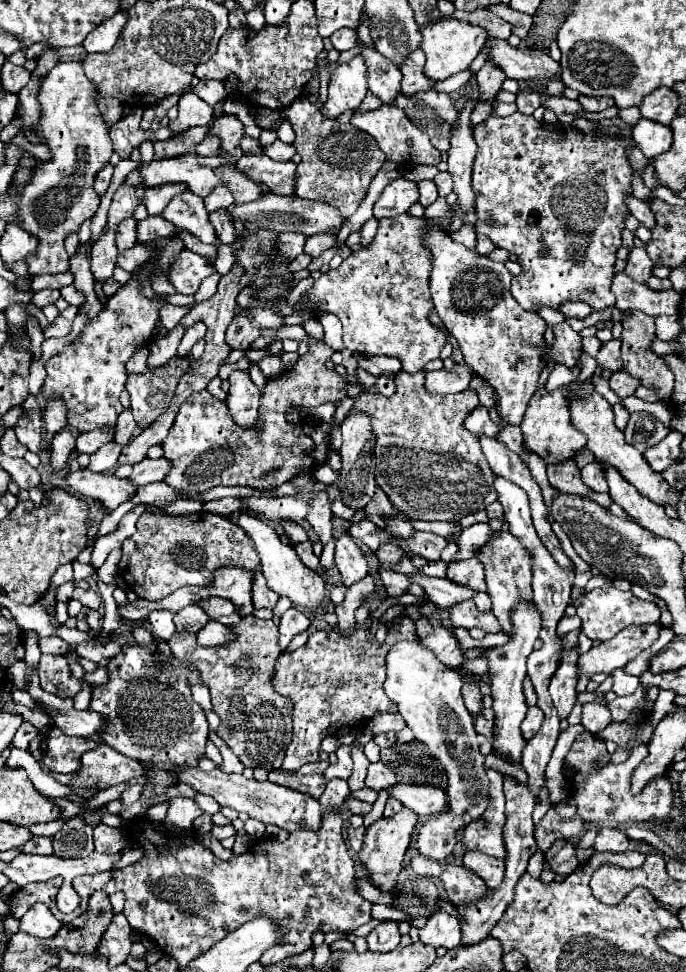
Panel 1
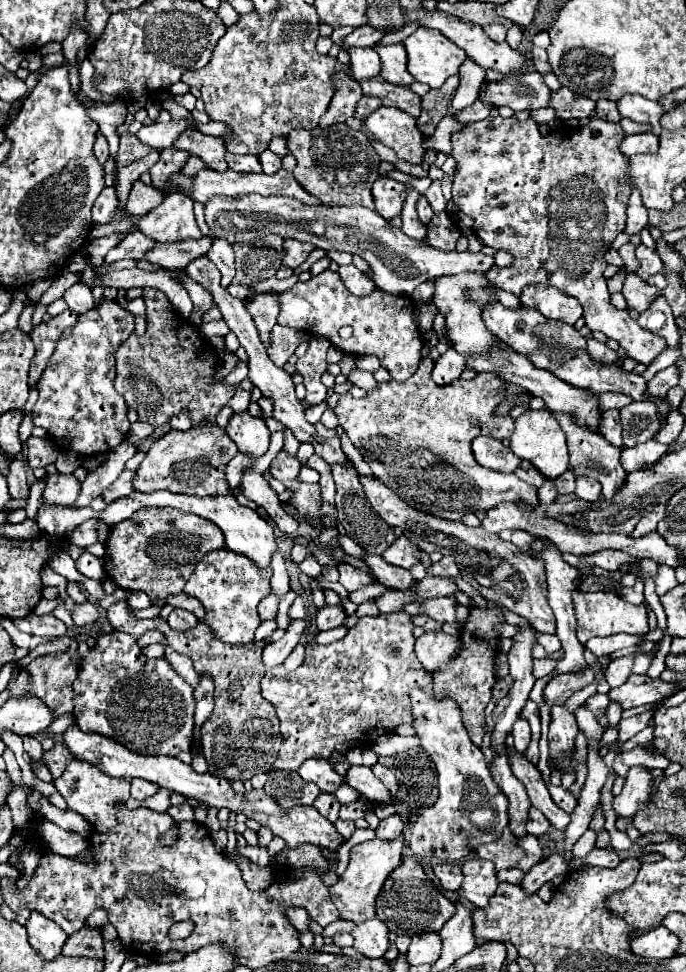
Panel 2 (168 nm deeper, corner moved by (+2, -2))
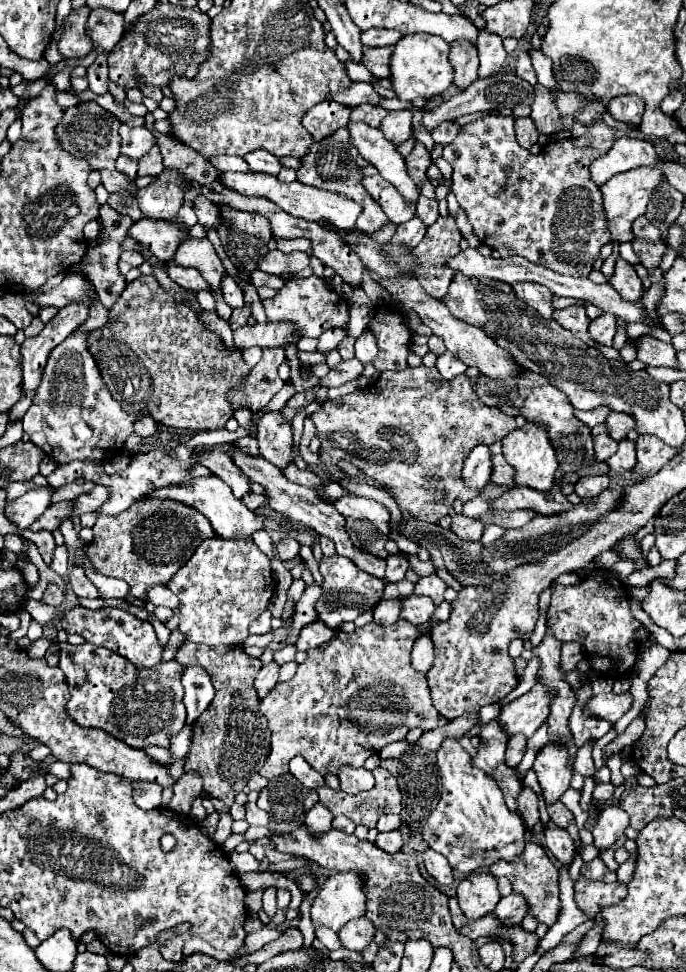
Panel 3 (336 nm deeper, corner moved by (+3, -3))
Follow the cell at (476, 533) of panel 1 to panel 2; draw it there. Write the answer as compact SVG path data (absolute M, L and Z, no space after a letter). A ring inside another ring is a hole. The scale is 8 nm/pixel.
M443 557L439 563L433 563L429 569L427 569L429 575L433 577L457 577L459 575L459 567L455 565L455 559L453 557Z

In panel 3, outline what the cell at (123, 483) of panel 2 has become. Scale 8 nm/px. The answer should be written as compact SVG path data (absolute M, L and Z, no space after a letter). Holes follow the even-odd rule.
M100 484L94 486L88 494L80 494L78 500L76 500L76 504L74 504L74 514L80 516L84 512L98 510L104 502L108 502L108 494L110 494L108 486L100 486Z

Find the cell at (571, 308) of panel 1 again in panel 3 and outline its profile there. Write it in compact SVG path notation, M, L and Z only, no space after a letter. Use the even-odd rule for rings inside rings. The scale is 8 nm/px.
M516 282L512 284L516 296L526 302L528 306L532 306L534 310L538 310L544 318L552 318L552 310L556 310L552 306L552 298L554 294L540 284L532 284L532 282Z

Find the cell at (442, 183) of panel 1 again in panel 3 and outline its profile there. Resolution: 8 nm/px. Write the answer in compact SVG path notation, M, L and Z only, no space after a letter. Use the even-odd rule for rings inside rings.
M420 196L418 202L416 202L416 214L424 220L426 226L434 224L436 218L440 216L438 214L438 202L434 198L426 198L426 196Z

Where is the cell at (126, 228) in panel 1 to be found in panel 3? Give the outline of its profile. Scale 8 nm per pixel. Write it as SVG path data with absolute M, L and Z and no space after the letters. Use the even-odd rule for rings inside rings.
M95 299L90 307L88 319L77 328L77 331L85 332L86 330L95 330L104 326L108 321L109 310L102 303Z

